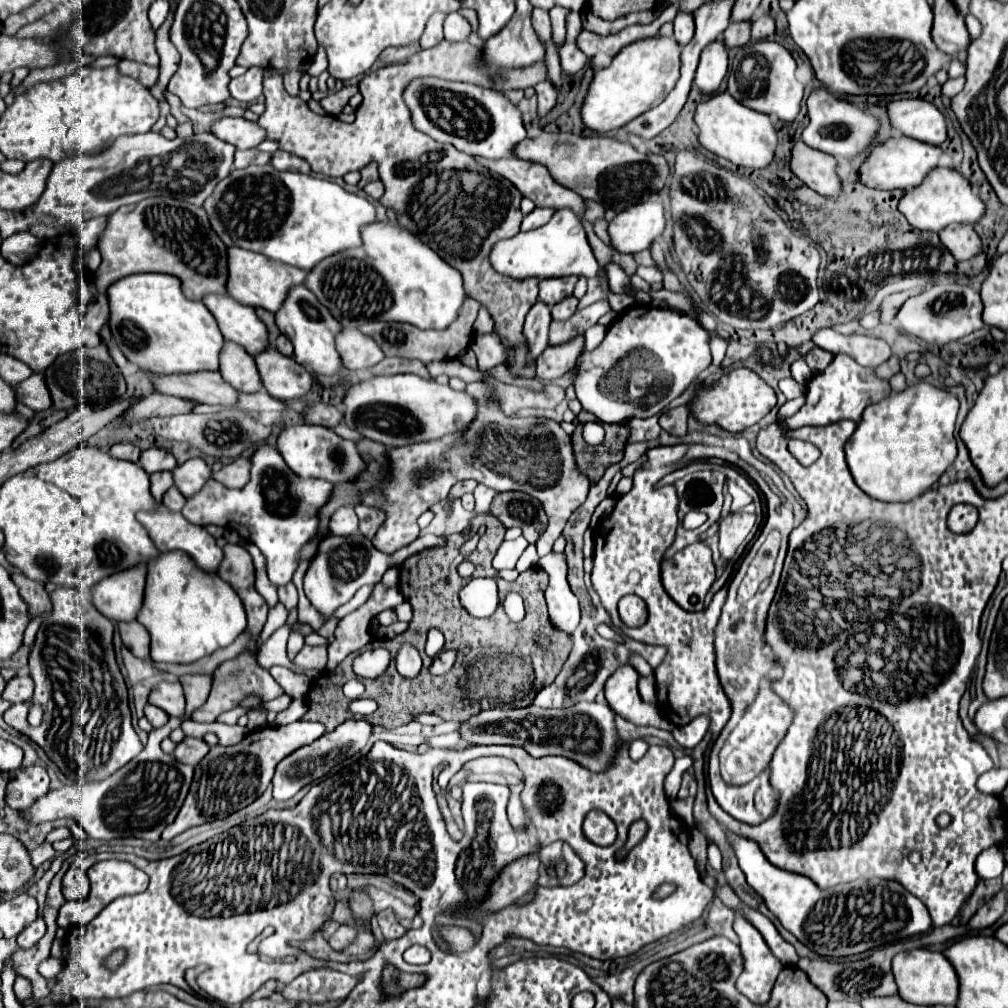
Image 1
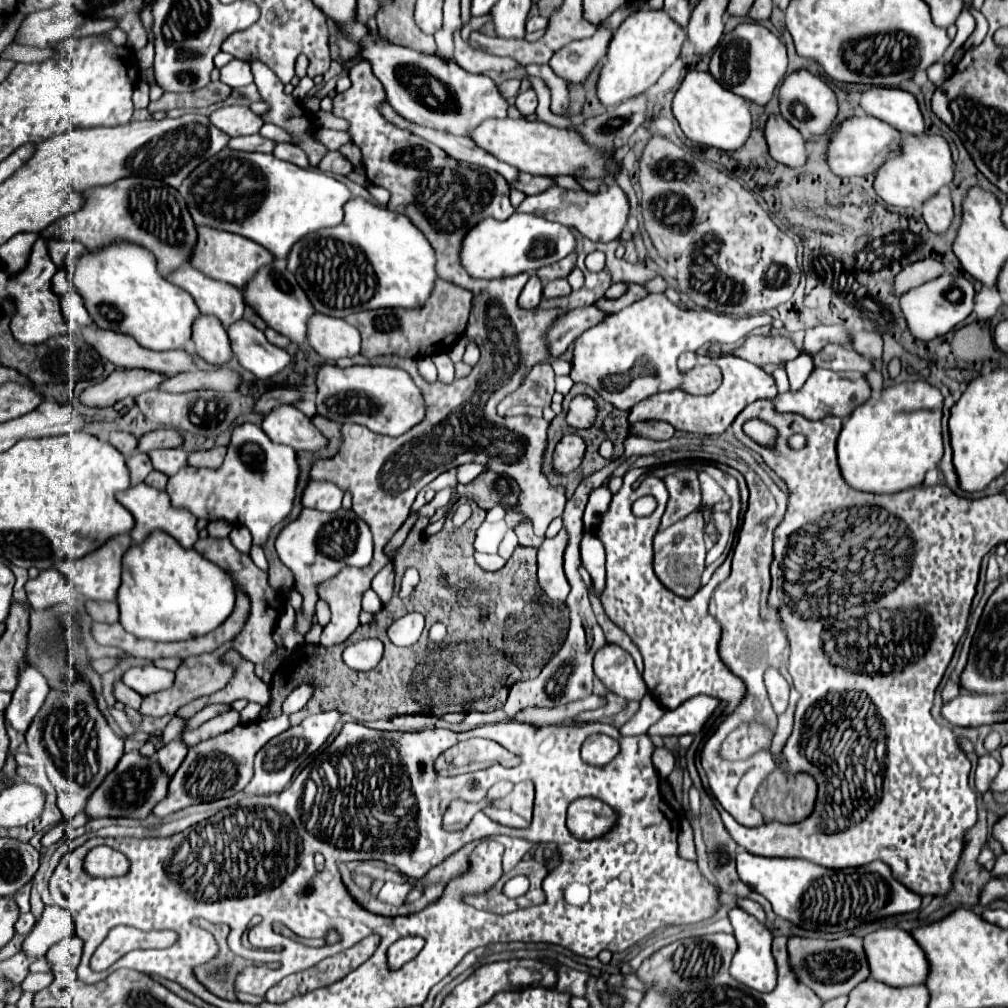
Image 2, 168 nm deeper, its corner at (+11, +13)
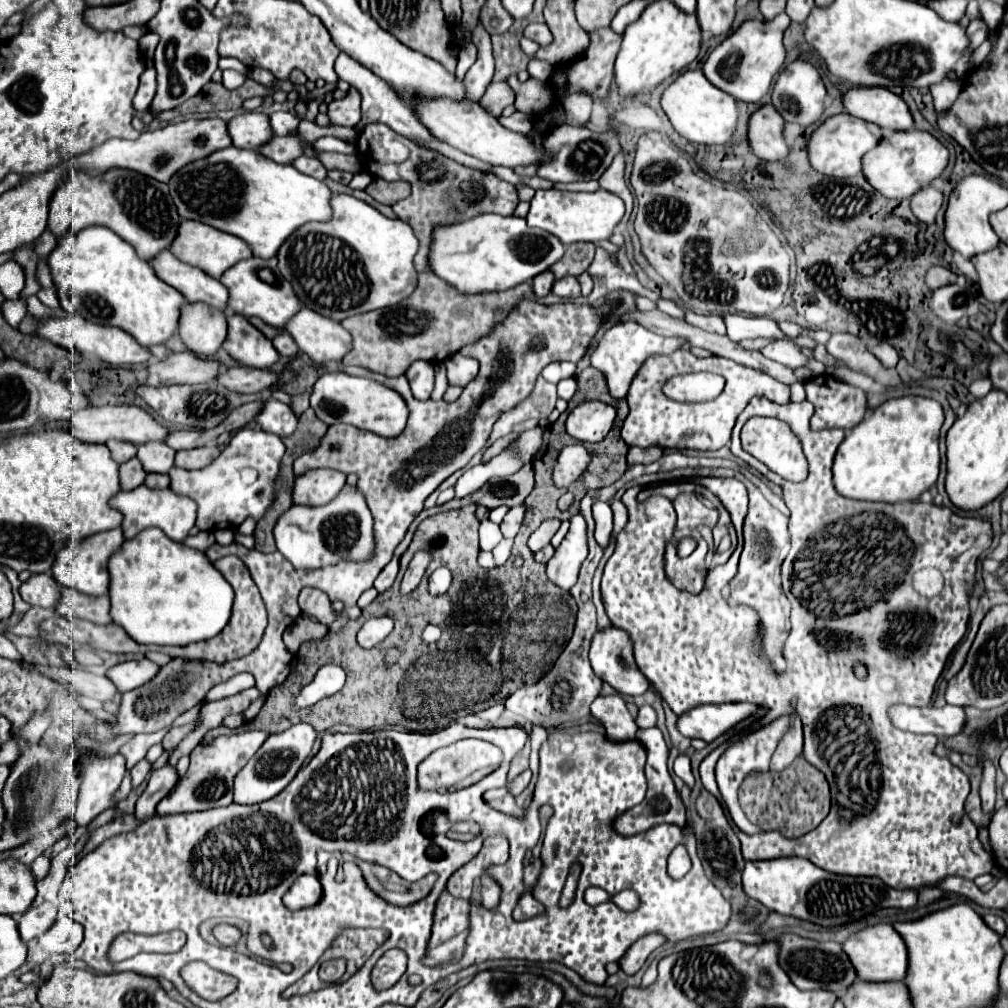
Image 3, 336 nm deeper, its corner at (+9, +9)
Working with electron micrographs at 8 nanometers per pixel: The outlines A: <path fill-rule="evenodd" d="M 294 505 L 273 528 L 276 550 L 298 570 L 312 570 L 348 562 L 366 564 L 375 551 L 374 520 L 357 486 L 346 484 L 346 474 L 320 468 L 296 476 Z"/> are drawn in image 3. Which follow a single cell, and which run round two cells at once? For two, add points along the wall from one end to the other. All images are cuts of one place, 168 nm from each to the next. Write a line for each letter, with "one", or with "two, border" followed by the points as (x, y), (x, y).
A: two, border (345, 483), (336, 496), (326, 505), (294, 504)

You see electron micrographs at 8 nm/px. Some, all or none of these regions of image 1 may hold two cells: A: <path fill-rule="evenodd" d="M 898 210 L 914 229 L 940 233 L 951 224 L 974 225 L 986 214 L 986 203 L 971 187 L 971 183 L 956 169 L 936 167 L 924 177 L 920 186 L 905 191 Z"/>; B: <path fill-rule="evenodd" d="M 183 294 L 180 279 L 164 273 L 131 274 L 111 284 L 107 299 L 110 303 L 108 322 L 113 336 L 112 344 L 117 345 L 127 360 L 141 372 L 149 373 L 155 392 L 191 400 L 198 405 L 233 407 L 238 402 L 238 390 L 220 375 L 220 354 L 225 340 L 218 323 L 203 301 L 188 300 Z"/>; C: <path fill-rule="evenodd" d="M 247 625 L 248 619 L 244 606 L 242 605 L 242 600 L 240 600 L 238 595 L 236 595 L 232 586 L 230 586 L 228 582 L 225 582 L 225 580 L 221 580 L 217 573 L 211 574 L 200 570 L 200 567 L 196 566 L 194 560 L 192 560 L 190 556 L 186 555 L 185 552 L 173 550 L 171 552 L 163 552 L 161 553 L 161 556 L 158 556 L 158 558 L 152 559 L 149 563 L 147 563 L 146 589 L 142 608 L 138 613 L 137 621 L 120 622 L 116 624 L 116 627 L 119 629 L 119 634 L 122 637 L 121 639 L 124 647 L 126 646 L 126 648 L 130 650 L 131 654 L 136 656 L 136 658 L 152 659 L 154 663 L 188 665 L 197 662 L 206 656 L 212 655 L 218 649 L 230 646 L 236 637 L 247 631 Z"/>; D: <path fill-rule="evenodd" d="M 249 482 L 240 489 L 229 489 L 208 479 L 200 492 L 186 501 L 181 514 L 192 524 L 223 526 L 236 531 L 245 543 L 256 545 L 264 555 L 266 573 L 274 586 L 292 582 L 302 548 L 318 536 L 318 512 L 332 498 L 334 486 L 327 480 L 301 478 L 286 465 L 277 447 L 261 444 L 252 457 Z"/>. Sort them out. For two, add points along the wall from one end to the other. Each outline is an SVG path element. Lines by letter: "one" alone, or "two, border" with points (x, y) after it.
A: one
B: two, border (219, 371), (204, 370), (185, 374), (152, 374), (150, 376)
C: two, border (137, 620), (150, 638), (150, 658)
D: one

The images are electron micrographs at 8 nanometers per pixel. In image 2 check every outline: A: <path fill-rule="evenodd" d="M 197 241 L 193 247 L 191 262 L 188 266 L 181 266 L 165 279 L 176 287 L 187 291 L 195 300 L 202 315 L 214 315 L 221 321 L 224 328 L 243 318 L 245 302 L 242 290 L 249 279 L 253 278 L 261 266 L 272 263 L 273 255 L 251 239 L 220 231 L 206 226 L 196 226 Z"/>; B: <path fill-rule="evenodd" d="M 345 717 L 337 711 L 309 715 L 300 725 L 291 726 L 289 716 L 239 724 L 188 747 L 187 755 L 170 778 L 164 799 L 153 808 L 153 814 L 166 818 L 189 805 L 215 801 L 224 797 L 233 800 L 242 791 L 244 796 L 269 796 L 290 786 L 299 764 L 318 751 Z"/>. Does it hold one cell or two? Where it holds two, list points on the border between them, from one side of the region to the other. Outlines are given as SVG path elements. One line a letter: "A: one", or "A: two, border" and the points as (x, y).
A: two, border (189, 264), (211, 278), (233, 284), (242, 289)
B: two, border (291, 727), (273, 736), (254, 755), (252, 776), (242, 791)

